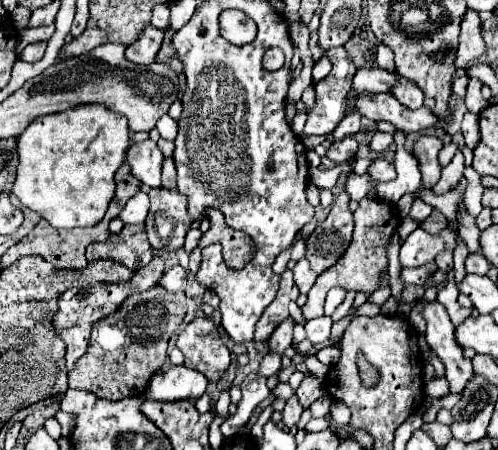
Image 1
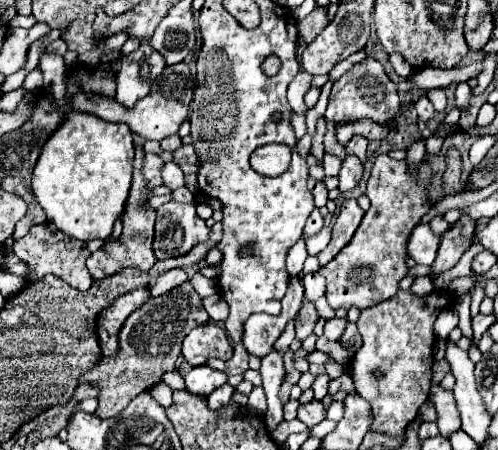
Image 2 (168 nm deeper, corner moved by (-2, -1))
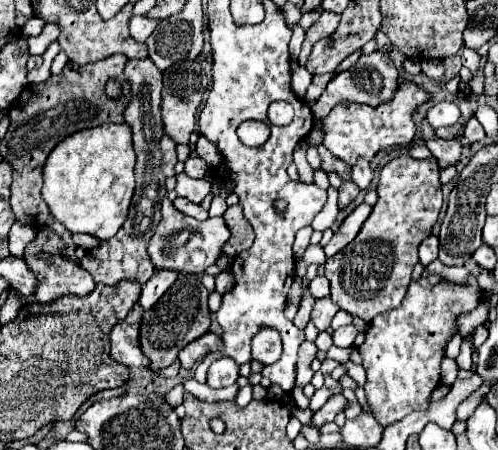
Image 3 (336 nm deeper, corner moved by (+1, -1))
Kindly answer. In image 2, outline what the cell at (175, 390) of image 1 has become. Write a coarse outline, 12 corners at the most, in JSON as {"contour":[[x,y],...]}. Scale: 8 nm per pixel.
{"contour":[[196,366],[184,376],[186,390],[208,396],[228,374]]}

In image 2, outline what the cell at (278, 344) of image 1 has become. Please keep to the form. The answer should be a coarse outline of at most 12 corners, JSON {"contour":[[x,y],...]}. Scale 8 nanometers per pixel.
{"contour":[[302,302],[296,324],[296,338],[304,340],[320,320],[316,306]]}

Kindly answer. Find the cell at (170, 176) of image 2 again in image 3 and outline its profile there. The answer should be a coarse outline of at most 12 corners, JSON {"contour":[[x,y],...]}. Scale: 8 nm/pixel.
{"contour":[[177,174],[175,192],[199,204],[209,192],[207,180]]}

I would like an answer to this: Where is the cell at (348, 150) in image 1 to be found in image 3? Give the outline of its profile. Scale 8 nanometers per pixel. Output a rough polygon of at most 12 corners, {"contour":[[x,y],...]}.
{"contour":[[347,180],[339,188],[339,208],[359,194],[359,186]]}

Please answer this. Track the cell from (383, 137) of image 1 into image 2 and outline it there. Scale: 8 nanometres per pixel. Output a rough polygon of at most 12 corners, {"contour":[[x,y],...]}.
{"contour":[[376,156],[372,206],[320,274],[336,308],[398,294],[432,168]]}

